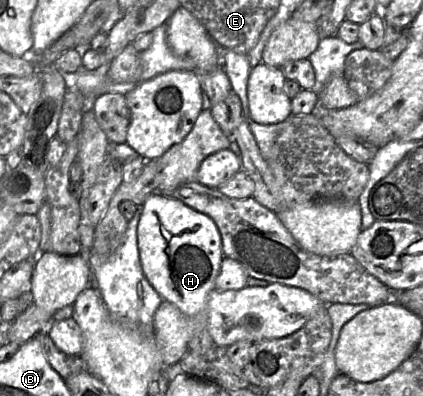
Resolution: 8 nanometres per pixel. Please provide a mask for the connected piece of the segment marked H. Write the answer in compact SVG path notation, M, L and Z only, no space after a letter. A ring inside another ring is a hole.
M158 192L150 194L140 209L137 239L143 273L162 300L174 304L193 321L188 348L204 354L216 346L208 331L206 309L224 258L218 227L207 215Z

